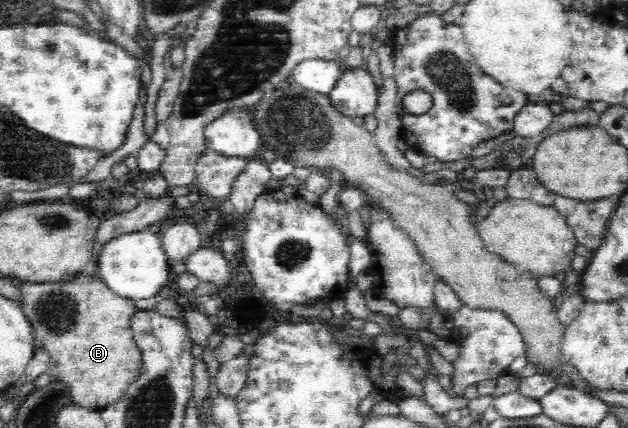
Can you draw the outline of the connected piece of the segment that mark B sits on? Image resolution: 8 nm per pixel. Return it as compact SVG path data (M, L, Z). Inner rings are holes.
M80 274L77 279L74 279L68 283L28 283L24 281L20 287L21 289L21 305L24 305L23 310L25 311L26 318L30 320L34 333L41 339L43 345L42 349L46 350L51 355L50 361L50 372L52 379L65 385L68 389L68 394L71 401L74 404L81 405L82 407L99 412L105 405L117 402L118 399L124 395L124 390L128 387L128 384L134 379L138 379L140 367L142 367L142 358L139 354L138 349L134 345L134 340L130 329L130 318L135 313L136 304L130 299L118 296L106 282L99 278L92 278L86 275Z

